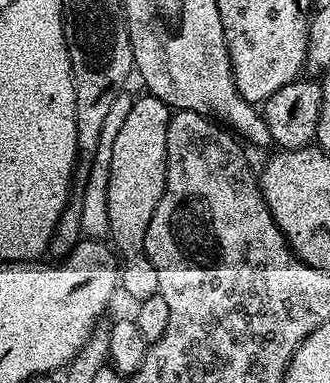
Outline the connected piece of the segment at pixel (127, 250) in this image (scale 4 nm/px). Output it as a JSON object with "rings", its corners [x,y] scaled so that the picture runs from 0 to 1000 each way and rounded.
{"rings":[[[448,243],[430,251],[400,266],[379,319],[367,326],[355,360],[345,363],[342,407],[333,418],[330,488],[324,491],[333,577],[327,611],[352,640],[345,648],[364,695],[364,747],[370,762],[379,760],[409,791],[458,778],[482,762],[476,702],[464,697],[461,681],[448,676],[445,661],[436,655],[436,629],[448,582],[470,559],[476,530],[485,527],[506,480],[509,311],[518,298],[515,277],[497,272],[494,264]]]}

